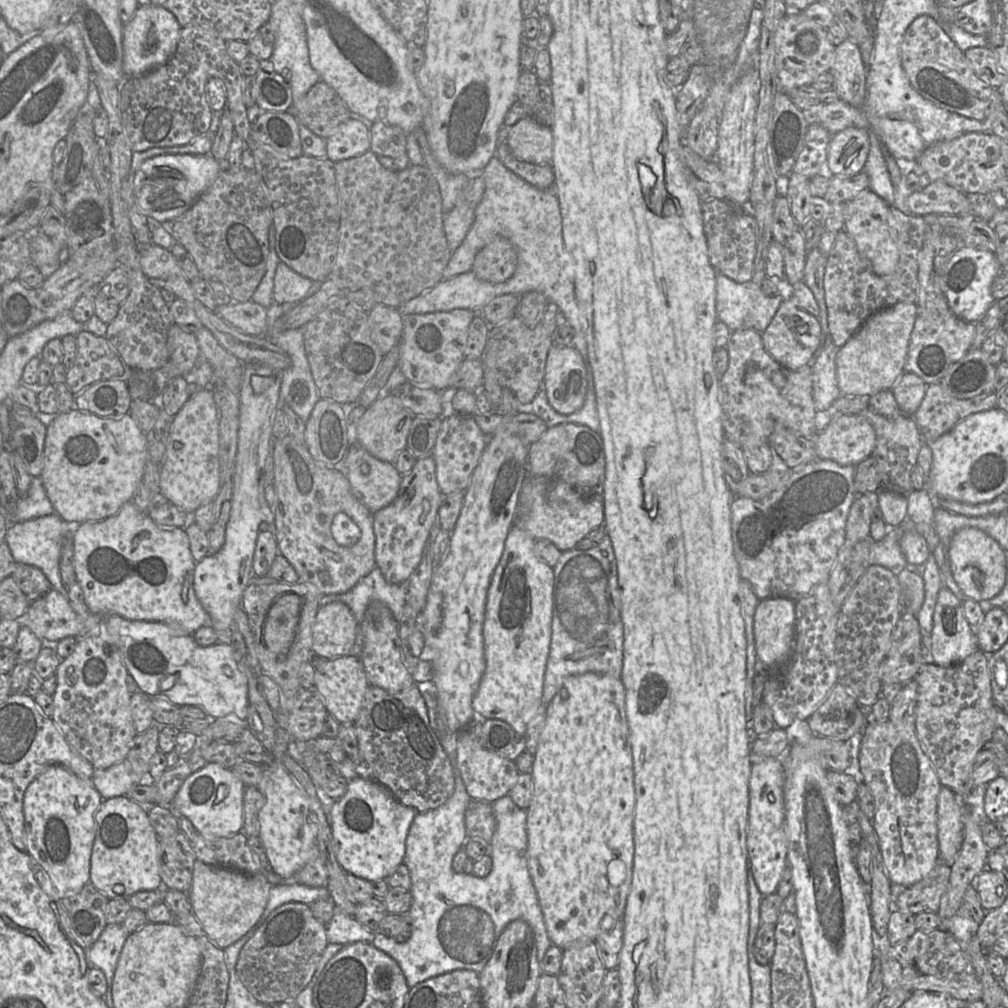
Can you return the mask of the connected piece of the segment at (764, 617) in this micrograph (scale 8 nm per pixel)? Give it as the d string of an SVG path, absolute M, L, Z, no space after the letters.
M772 597L759 601L753 632L758 667L780 667L787 662L794 643L795 603Z

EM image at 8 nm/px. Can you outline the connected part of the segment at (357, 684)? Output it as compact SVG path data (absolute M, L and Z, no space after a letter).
M354 655L339 656L336 658L313 659L314 686L322 696L324 705L340 724L353 725L358 717L364 702L364 696L369 682L359 657Z

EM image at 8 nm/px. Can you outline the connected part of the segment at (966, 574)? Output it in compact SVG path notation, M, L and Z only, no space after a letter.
M975 527L960 529L953 535L947 553L954 580L967 598L981 602L1001 592L1007 577L1006 552L987 533Z

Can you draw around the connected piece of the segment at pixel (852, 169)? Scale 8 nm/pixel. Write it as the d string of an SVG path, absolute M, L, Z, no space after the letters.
M848 127L833 134L827 149L827 167L834 176L860 173L870 150L870 139L864 129Z

